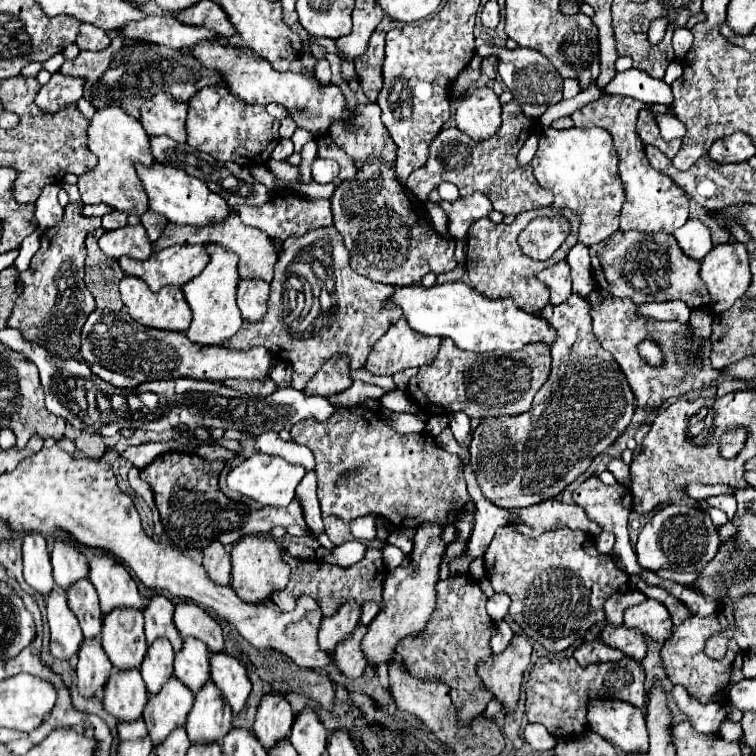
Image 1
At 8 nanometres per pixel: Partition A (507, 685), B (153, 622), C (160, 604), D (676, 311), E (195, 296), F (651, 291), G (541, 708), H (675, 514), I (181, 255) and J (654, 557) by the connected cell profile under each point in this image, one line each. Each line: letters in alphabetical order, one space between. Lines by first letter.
A
B C
D
E
F
G
H J
I

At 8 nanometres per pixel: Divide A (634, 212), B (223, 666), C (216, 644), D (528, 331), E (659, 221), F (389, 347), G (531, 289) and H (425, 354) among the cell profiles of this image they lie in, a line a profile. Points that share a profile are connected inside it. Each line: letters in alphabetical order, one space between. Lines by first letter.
A E
B
C
D
F H
G

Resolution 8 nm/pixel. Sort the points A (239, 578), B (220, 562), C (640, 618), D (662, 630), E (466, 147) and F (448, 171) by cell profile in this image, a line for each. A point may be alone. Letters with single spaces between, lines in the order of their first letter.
A
B
C D
E F

